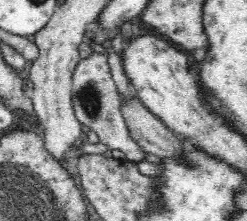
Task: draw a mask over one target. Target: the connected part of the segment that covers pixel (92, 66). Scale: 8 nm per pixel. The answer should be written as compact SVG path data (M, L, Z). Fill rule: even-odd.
M93 51L86 59L81 59L74 68L71 79L72 105L80 123L84 123L96 132L98 141L106 145L109 150L124 151L126 159L137 164L145 163L146 152L131 138L127 125L120 113L119 92L112 78L112 68L108 63L108 56Z

